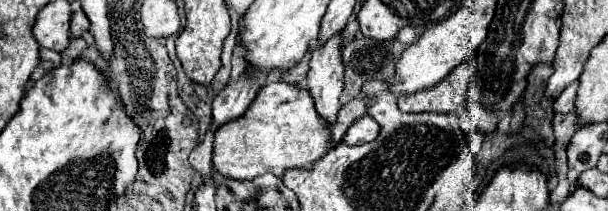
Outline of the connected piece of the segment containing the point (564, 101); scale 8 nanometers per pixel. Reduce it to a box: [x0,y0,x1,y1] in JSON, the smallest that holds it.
[554,79,578,113]

